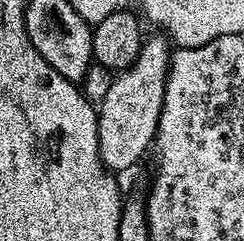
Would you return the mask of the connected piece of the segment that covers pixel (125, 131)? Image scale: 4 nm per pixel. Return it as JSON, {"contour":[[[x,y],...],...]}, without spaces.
{"contour":[[[163,33],[145,37],[138,60],[130,68],[113,77],[110,89],[98,104],[98,152],[109,171],[128,170],[144,153],[149,153],[156,137],[156,128],[162,110],[162,100],[168,79],[170,42]]]}

